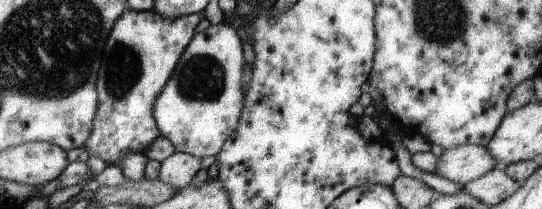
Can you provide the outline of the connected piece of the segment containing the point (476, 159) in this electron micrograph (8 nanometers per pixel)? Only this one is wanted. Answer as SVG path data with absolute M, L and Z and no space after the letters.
M461 145L445 149L437 157L436 174L464 186L495 167L498 167L497 162L486 146Z

